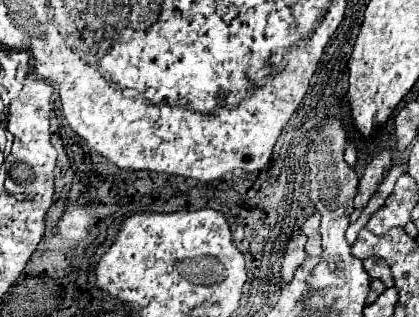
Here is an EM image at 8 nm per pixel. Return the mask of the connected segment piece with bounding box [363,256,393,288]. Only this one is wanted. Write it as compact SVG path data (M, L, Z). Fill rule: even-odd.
M367 258L367 260L363 260L363 268L367 270L367 274L371 276L371 278L377 278L377 280L381 280L387 288L391 288L393 286L393 276L391 276L391 268L387 266L387 262L383 260L383 258Z

